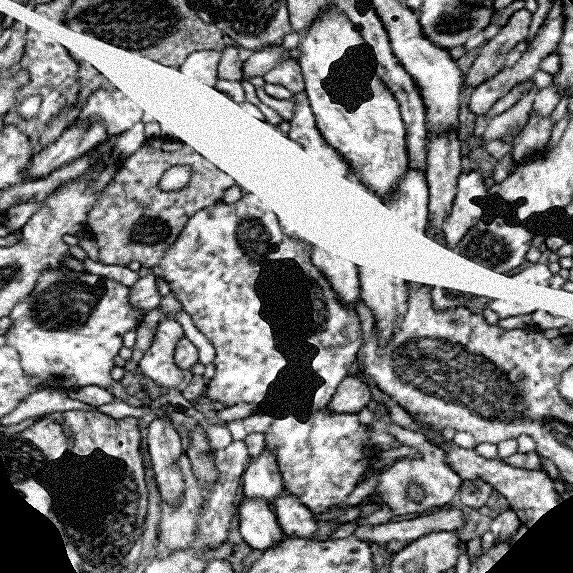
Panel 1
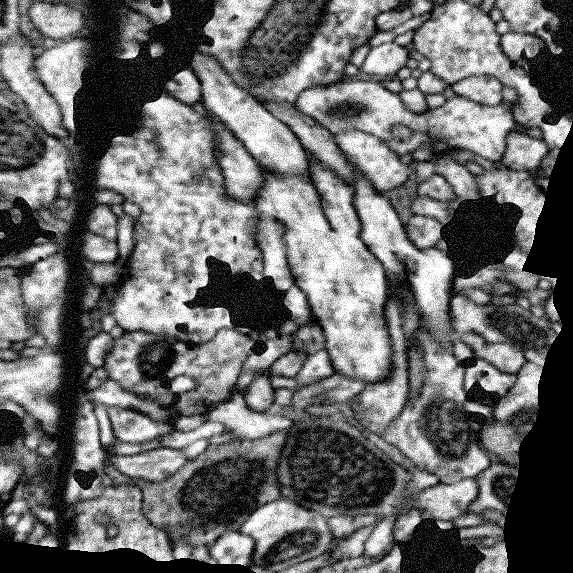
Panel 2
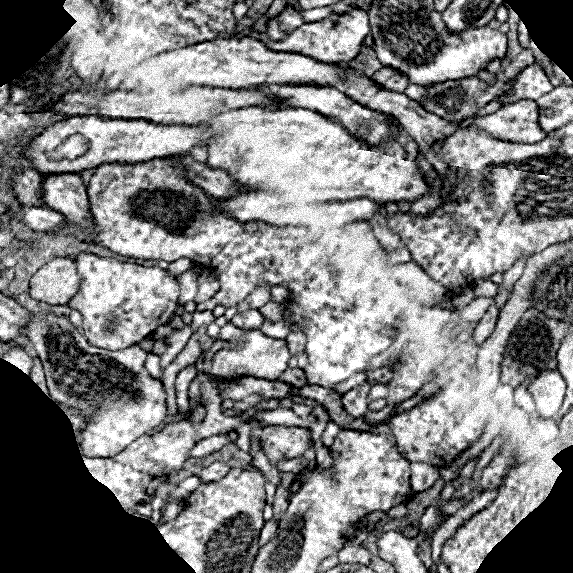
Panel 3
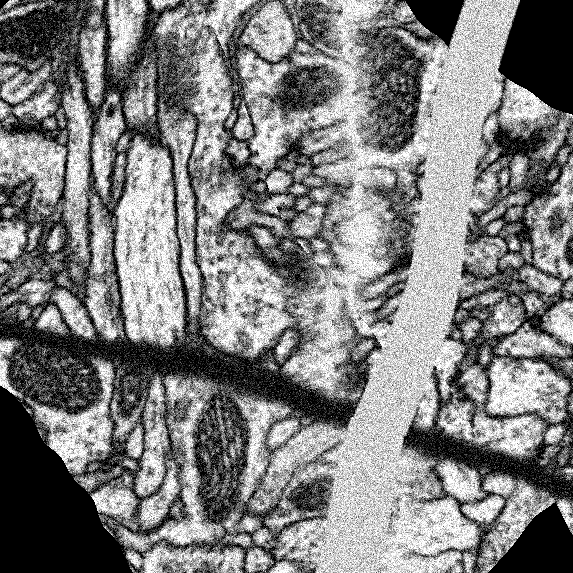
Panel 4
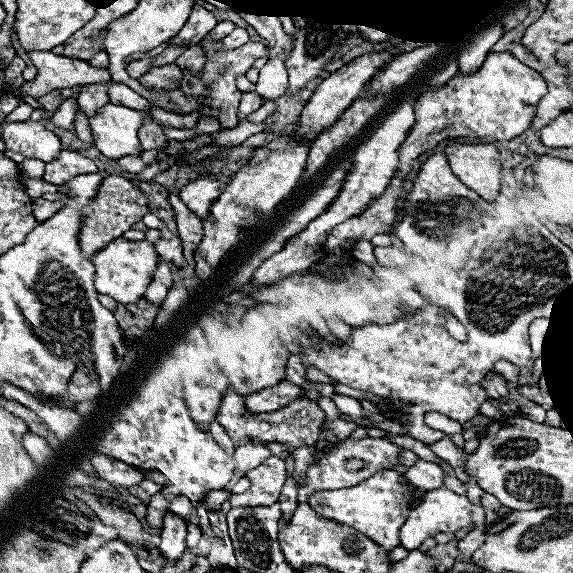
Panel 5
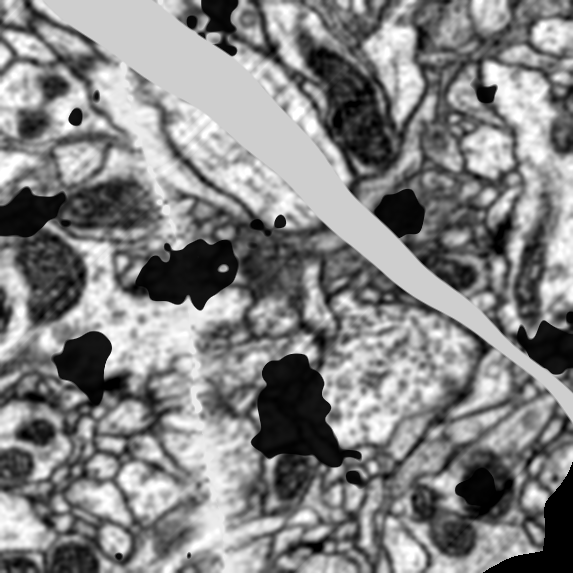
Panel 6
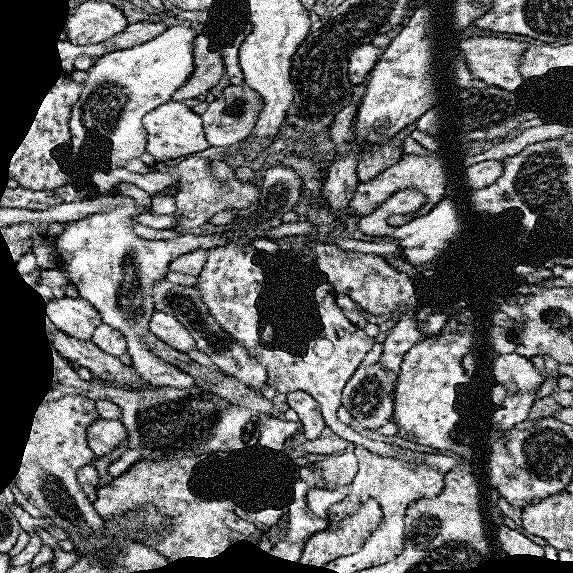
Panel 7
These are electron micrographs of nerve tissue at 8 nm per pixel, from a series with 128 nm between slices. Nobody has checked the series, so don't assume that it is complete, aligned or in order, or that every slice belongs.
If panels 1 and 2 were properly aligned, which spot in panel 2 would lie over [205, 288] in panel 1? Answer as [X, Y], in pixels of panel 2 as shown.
[166, 272]

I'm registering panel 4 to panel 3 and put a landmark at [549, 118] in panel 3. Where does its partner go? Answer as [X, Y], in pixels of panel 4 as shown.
[151, 515]

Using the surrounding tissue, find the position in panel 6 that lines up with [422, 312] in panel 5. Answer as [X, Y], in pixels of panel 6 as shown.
[111, 288]

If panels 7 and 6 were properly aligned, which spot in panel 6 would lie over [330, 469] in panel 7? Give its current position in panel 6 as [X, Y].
[343, 525]

